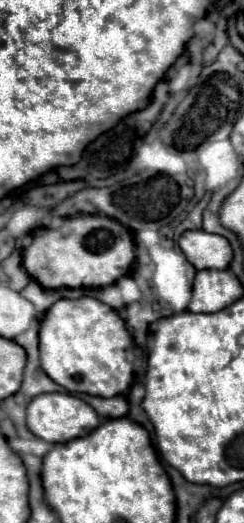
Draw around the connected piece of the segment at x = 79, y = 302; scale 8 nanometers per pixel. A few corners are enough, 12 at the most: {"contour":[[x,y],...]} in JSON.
{"contour":[[95,297],[59,299],[39,329],[71,393],[125,395],[133,337]]}

